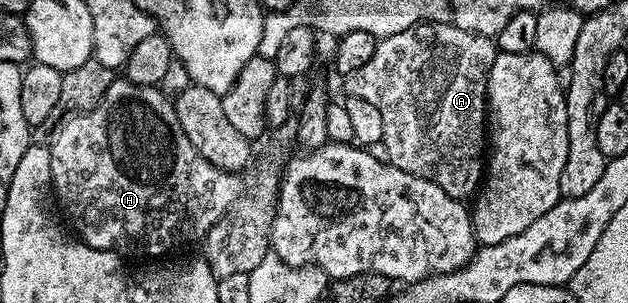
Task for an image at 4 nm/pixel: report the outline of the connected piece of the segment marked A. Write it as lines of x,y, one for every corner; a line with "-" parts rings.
427,21
425,23
415,23
413,27
404,29
400,33
392,33
378,39
376,53
372,53
372,58
360,69
356,69
356,73
352,73
345,80
347,92
356,97
364,97
364,101
370,102
371,105
376,105
377,111
380,112
380,121
384,123
384,133
382,134
384,148
386,147
384,155
392,165
396,165
416,177
431,179
436,185
440,185
440,189
444,189
444,193
448,193
453,199
466,201
479,190
480,184
484,179
484,152
488,147
486,82
488,81
488,73
492,69
492,61
498,56
498,52
495,40
491,36
473,35
464,29
454,26
453,22
432,23

